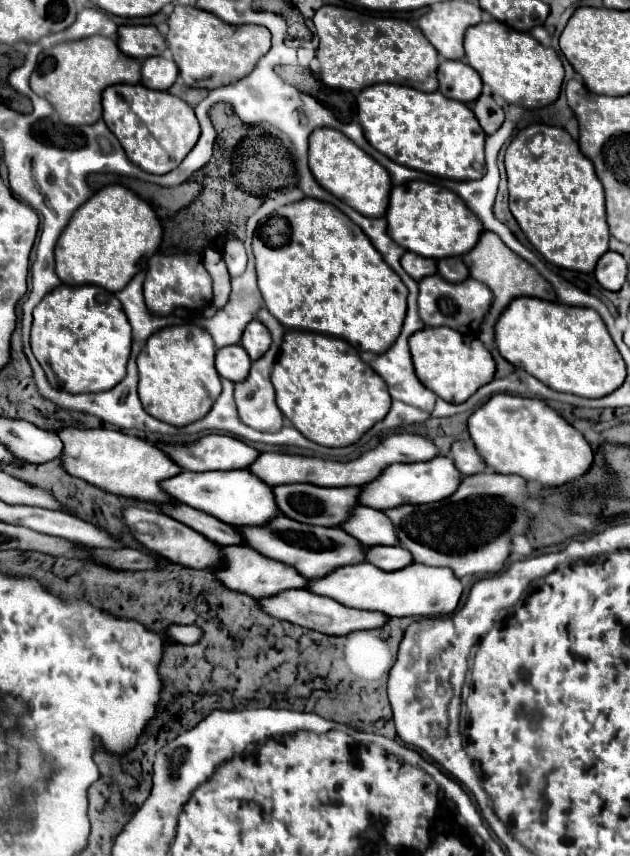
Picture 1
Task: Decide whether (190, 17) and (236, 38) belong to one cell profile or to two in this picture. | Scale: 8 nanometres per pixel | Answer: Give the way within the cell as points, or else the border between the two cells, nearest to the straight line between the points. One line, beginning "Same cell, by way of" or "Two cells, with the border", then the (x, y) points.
Same cell, by way of (215, 32)

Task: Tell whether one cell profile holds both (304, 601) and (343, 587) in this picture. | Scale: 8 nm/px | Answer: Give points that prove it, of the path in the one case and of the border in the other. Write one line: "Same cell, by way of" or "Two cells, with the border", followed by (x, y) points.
Two cells, with the border (305, 589), (312, 594), (327, 596), (329, 599), (336, 600), (336, 602), (341, 602), (352, 608), (381, 612), (389, 616), (389, 618)

